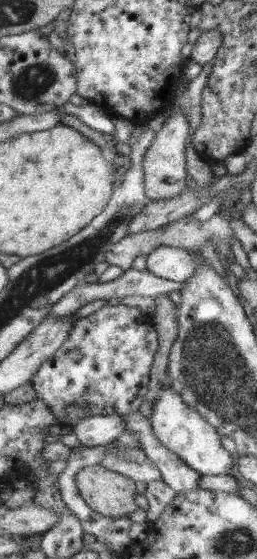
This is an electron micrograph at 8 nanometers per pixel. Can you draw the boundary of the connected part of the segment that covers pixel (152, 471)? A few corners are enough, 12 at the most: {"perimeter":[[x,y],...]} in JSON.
{"perimeter":[[142,449],[111,450],[100,464],[145,484],[162,479]]}

